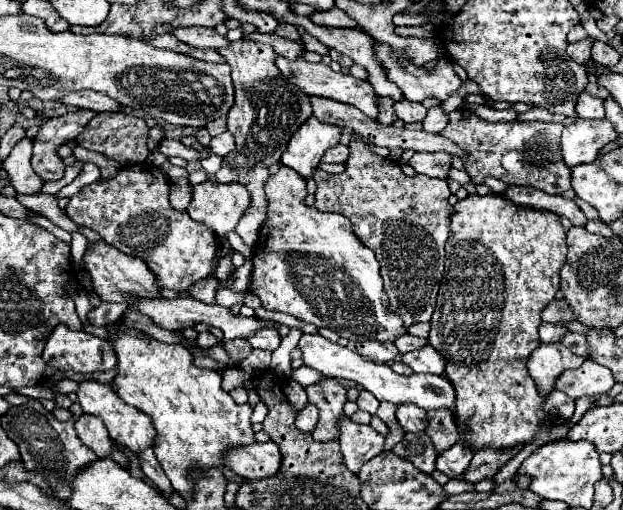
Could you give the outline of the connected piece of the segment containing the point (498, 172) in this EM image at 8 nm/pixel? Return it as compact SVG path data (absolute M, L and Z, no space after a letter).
M458 108L448 114L448 126L440 132L444 138L458 144L466 156L464 170L474 184L484 184L488 176L506 184L532 186L548 194L562 194L570 190L570 168L560 162L560 134L564 124L554 122L496 122L490 124L478 118L468 108Z

